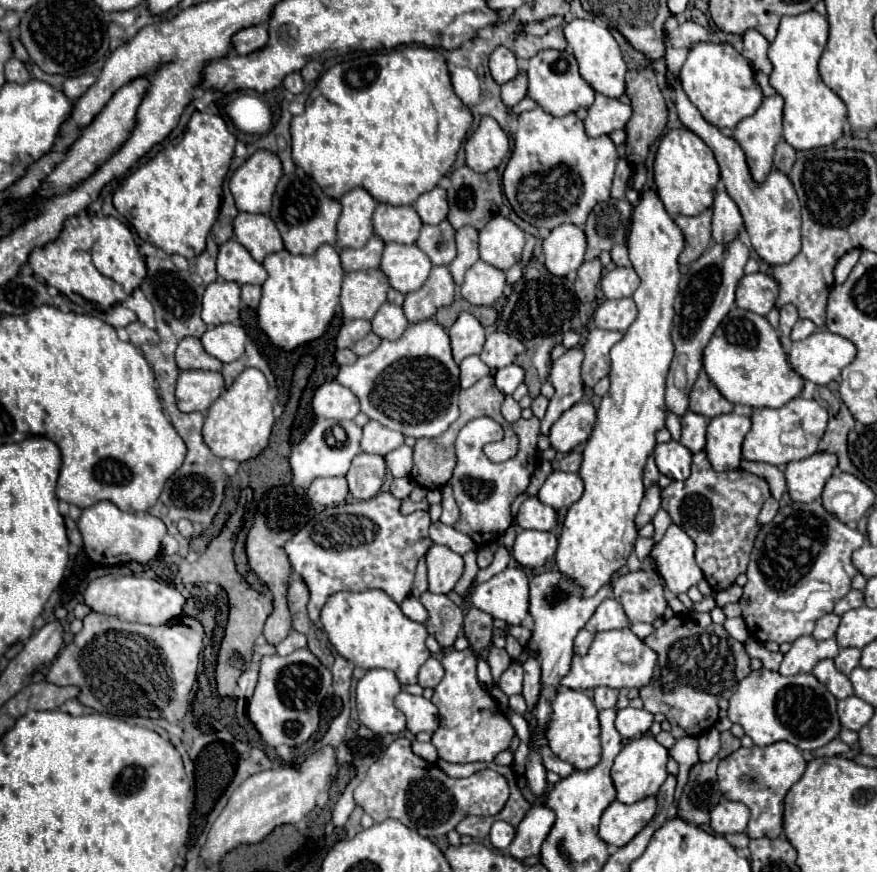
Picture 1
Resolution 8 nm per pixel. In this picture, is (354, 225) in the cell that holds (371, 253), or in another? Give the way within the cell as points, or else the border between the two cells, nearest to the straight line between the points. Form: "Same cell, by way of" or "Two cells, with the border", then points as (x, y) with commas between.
Two cells, with the border (339, 250), (345, 248), (363, 248), (363, 246), (367, 244), (367, 242), (371, 239), (371, 236), (373, 236), (374, 233)

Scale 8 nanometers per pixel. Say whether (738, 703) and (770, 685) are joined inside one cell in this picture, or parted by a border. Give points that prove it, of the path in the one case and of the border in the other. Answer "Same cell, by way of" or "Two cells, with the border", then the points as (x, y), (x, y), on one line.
Same cell, by way of (758, 700)

